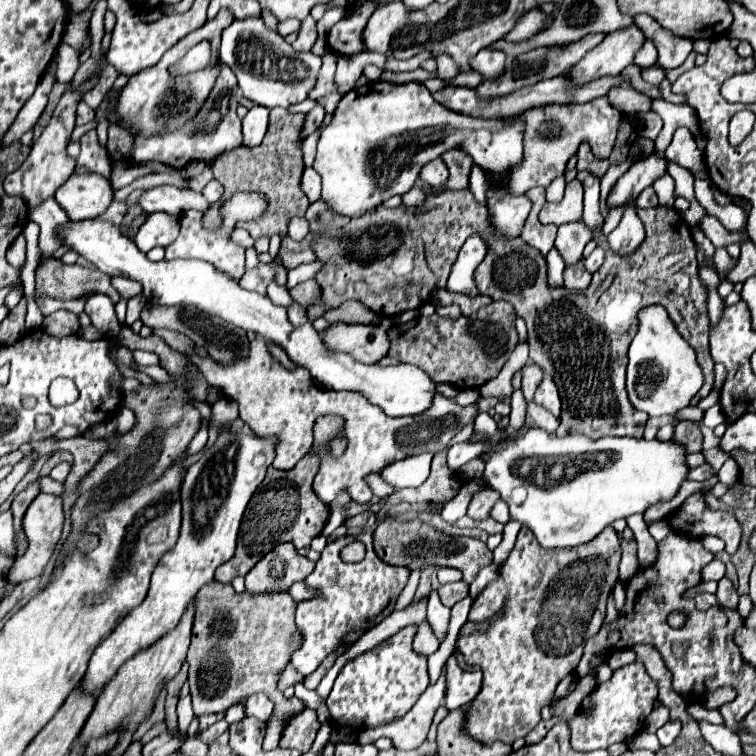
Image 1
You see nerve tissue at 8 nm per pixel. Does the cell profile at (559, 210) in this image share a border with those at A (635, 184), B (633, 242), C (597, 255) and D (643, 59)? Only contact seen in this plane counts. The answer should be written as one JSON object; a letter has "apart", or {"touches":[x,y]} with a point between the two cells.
{"A":"apart","B":"apart","C":"apart","D":"apart"}

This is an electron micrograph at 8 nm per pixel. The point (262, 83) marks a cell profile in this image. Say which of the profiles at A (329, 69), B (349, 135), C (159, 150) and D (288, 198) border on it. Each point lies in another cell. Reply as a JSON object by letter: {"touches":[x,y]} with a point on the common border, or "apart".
{"A":{"touches":[316,78]},"B":"apart","C":{"touches":[232,70]},"D":{"touches":[280,107]}}

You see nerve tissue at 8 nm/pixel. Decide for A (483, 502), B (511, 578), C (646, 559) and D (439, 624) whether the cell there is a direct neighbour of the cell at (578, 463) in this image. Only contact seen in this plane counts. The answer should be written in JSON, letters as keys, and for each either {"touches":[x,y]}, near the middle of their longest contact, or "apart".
{"A":{"touches":[493,489]},"B":{"touches":[562,546]},"C":{"touches":[633,514]},"D":"apart"}

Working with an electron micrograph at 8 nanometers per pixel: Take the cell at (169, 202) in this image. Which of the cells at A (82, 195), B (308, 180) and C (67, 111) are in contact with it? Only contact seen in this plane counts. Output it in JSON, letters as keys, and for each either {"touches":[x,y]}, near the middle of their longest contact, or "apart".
{"A":"apart","B":"apart","C":"apart"}

